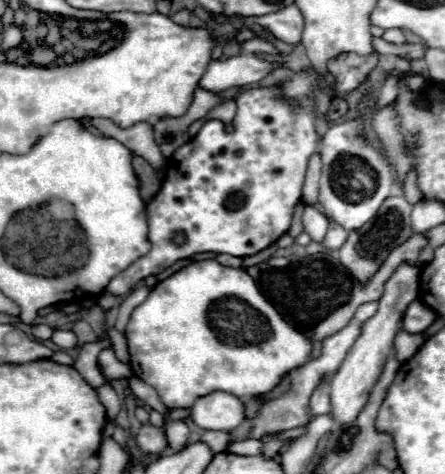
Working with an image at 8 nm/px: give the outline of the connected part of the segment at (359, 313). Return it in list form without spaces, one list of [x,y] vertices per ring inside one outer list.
[[[378,302],[362,304],[362,306],[356,310],[356,320],[358,320],[358,322],[366,322],[370,316],[374,316],[376,310],[378,310]]]

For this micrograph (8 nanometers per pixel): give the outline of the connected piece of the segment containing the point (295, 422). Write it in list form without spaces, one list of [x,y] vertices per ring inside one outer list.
[[[350,322],[346,328],[338,330],[334,336],[328,336],[326,340],[322,340],[322,354],[318,358],[310,360],[306,366],[300,366],[300,368],[294,370],[294,378],[292,378],[290,390],[286,394],[264,402],[262,408],[258,410],[258,416],[244,418],[238,428],[234,428],[230,432],[204,432],[200,436],[200,440],[210,448],[212,454],[220,454],[220,452],[226,452],[232,442],[240,442],[240,440],[248,440],[248,438],[260,440],[264,434],[276,434],[276,432],[284,432],[284,430],[306,426],[312,420],[310,398],[312,398],[314,390],[320,388],[328,378],[332,378],[336,374],[336,370],[340,368],[346,352],[350,350],[350,346],[354,344],[354,340],[358,336],[360,336],[360,324],[354,324],[354,322]]]

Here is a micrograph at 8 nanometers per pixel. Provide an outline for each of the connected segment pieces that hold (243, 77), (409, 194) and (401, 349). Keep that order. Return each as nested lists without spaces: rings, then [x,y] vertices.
[[[240,54],[240,56],[226,58],[226,60],[212,60],[200,80],[200,86],[210,92],[222,92],[232,86],[250,86],[250,84],[256,84],[262,78],[266,78],[276,68],[280,68],[278,62],[268,62],[264,58],[258,58],[256,54]]]
[[[416,170],[408,172],[408,176],[406,176],[406,182],[404,182],[404,196],[406,196],[412,204],[416,204],[416,202],[422,200],[422,192],[420,192],[418,186],[416,186]]]
[[[400,330],[400,334],[396,334],[394,340],[394,348],[396,348],[396,358],[400,362],[406,362],[408,358],[412,358],[416,354],[416,350],[424,344],[424,336],[422,334],[410,334],[406,330]]]

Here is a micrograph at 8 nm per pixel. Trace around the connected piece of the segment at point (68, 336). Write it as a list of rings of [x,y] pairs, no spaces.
[[[54,330],[52,342],[54,342],[58,348],[68,350],[68,348],[74,348],[74,346],[76,346],[76,334],[74,334],[72,330]]]

